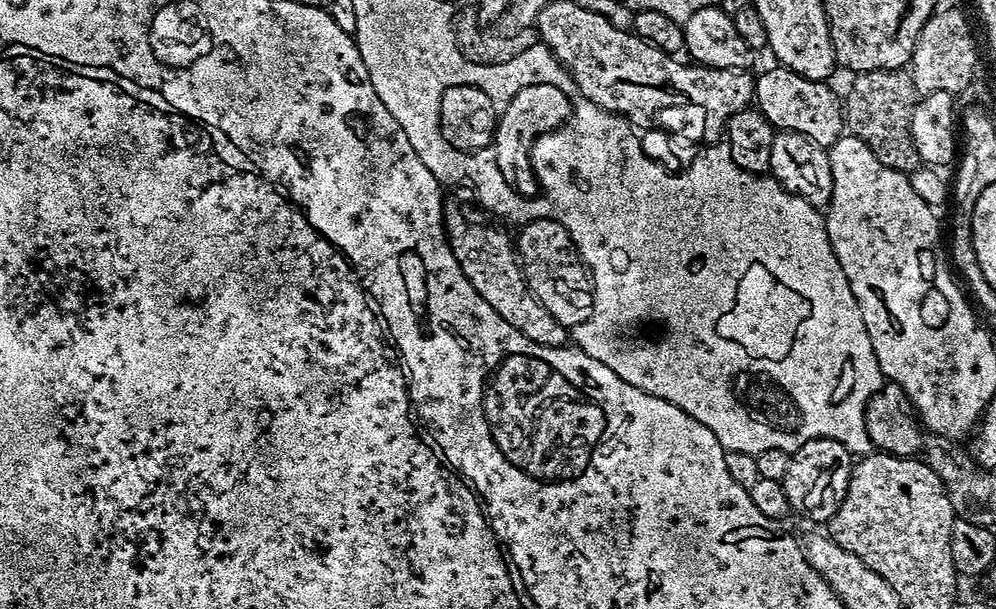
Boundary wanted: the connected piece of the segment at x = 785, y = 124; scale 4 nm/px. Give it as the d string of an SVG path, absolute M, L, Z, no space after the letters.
M783 66L775 67L756 76L755 107L760 109L773 129L806 134L806 138L818 146L826 150L831 148L846 128L841 97L836 94L831 83L799 76L794 70Z

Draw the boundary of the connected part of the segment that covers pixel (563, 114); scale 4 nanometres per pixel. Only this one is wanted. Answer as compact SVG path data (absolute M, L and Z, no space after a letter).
M534 83L530 86L523 87L508 104L503 105L495 121L492 157L502 173L502 178L505 178L507 184L515 192L519 193L522 198L528 198L528 196L539 193L539 181L536 179L531 164L531 145L533 141L543 133L555 131L570 117L571 101L569 93L562 91L558 86L551 86L549 83Z

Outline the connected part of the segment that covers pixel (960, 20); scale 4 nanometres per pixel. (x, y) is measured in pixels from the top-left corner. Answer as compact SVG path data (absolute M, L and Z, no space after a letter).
M944 8L932 13L916 39L914 54L910 61L912 81L917 93L951 92L960 94L978 76L978 67L973 63L970 33L973 25L956 8Z

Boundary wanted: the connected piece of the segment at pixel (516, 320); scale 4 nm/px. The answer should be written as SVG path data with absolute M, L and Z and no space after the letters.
M452 206L444 209L444 232L462 274L470 278L470 286L474 286L474 290L478 290L478 294L482 294L482 298L486 298L486 302L490 302L490 306L494 306L494 310L498 310L498 314L502 314L502 318L514 326L514 330L526 334L530 342L538 342L542 346L562 348L569 343L569 329L558 322L529 292L511 235L508 237L500 228L483 228L480 224L471 224Z

